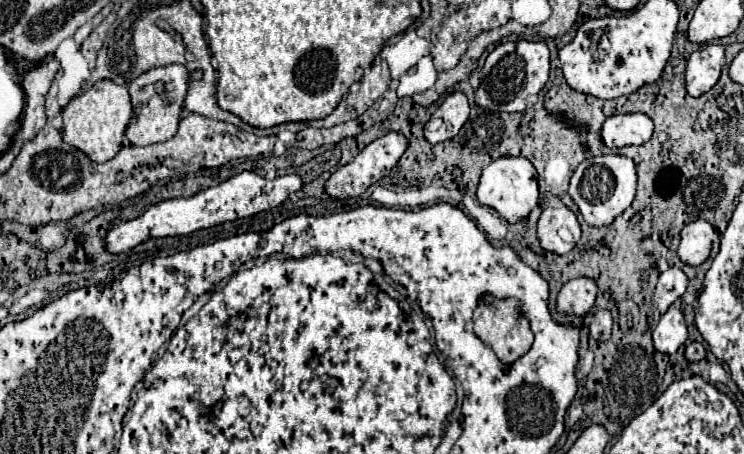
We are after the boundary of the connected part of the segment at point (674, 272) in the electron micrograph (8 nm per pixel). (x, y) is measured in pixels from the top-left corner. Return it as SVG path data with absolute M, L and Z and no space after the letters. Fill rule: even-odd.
M671 266L661 272L659 282L653 292L653 306L663 314L677 298L681 298L687 290L687 276L681 268Z

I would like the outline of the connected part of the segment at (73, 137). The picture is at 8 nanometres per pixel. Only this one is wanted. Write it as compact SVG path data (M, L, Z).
M99 80L87 92L71 98L61 114L63 114L63 142L79 148L93 162L107 162L119 152L125 128L131 118L129 92L125 86L119 86L111 80Z

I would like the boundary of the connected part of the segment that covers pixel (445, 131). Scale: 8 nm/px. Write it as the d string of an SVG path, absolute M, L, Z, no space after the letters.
M463 92L449 94L425 124L425 138L431 144L451 140L469 118L469 102Z

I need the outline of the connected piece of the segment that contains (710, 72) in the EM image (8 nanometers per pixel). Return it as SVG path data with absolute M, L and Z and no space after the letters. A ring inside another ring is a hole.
M715 42L703 44L687 60L685 72L687 92L697 98L707 90L711 90L717 84L723 66L725 66L725 48Z

